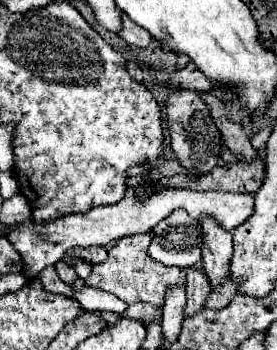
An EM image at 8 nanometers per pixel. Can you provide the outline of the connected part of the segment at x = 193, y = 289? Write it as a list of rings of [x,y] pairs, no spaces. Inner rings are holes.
[[[199,265],[189,267],[187,269],[187,307],[185,307],[185,315],[191,317],[197,311],[203,309],[203,303],[207,299],[207,295],[211,293],[211,283],[209,279],[205,279],[205,271],[201,271]]]

